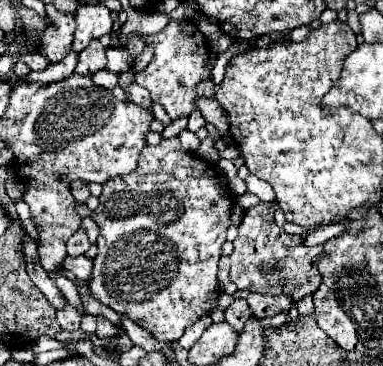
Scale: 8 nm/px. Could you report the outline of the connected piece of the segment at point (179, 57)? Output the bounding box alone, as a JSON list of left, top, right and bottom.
[135,21,211,119]

